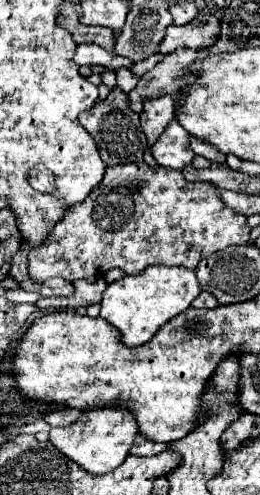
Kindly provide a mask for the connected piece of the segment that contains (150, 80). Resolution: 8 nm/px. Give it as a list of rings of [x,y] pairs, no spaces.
[[[217,45],[211,49],[201,49],[201,51],[193,51],[193,49],[179,49],[171,55],[165,55],[151,71],[147,71],[137,87],[133,91],[127,93],[129,101],[149,101],[149,99],[157,99],[163,95],[171,95],[175,97],[175,91],[179,91],[185,83],[191,83],[193,77],[183,75],[183,69],[189,63],[195,63],[199,59],[205,59],[209,53],[215,53]]]

